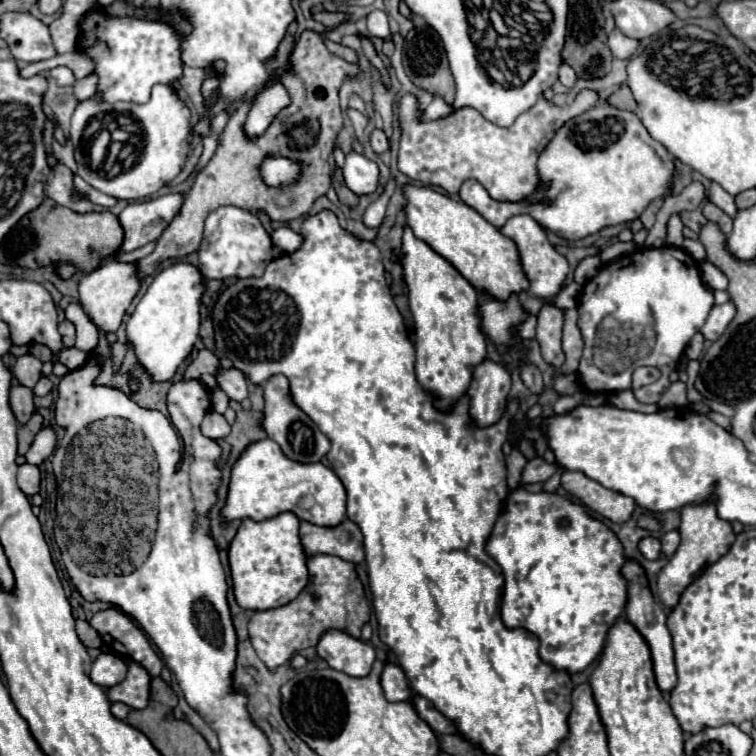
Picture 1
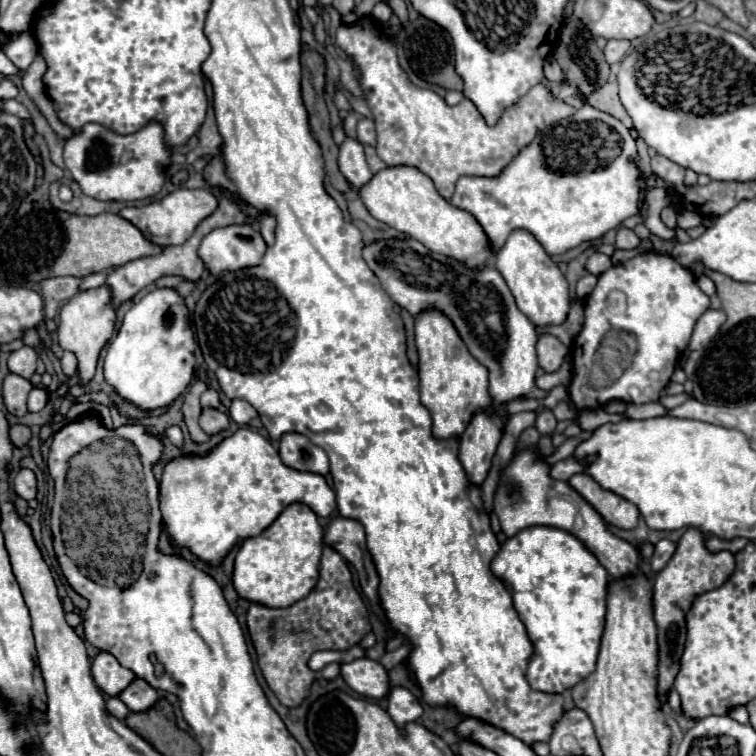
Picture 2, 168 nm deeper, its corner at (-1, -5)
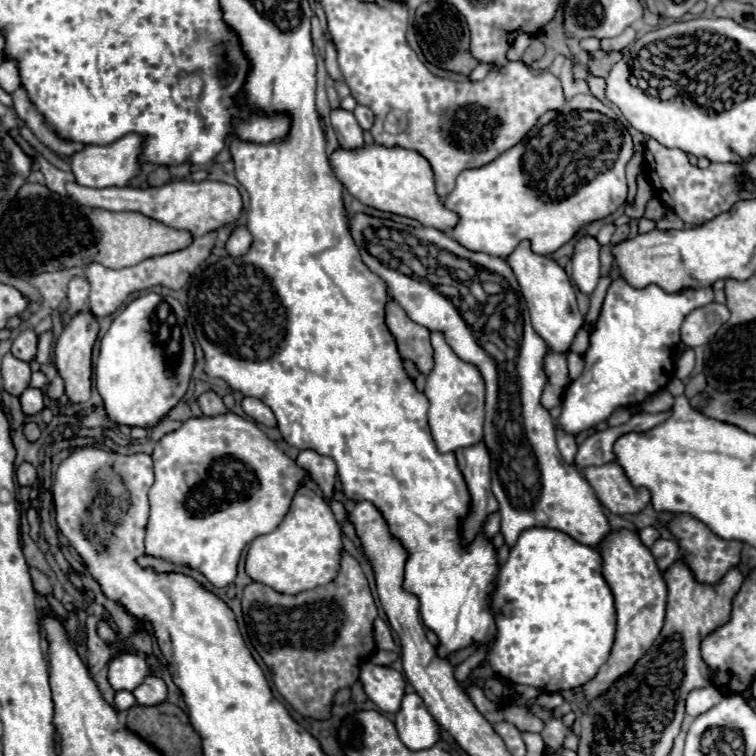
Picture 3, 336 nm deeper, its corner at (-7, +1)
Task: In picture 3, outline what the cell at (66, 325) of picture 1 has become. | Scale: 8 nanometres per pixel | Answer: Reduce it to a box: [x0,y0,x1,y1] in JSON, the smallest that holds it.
[54,311,98,403]

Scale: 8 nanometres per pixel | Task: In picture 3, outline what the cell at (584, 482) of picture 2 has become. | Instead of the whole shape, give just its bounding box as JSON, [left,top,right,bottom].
[582,463,650,515]

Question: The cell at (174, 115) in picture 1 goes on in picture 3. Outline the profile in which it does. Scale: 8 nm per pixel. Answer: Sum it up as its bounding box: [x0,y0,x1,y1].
[72,133,140,187]

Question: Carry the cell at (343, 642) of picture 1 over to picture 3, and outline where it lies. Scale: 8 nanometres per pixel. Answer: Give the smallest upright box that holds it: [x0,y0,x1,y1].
[360,661,406,713]

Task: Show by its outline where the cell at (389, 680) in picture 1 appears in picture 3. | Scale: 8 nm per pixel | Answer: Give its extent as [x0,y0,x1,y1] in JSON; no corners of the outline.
[396,693,440,751]

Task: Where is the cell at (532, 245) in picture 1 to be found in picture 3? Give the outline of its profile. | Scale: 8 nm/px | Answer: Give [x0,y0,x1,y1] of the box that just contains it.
[506,245,584,353]

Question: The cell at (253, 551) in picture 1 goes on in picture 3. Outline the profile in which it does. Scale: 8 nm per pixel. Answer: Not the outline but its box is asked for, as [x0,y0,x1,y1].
[246,487,342,593]

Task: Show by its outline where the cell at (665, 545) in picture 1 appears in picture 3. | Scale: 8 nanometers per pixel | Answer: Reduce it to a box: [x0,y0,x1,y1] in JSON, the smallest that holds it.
[650,539,680,571]

